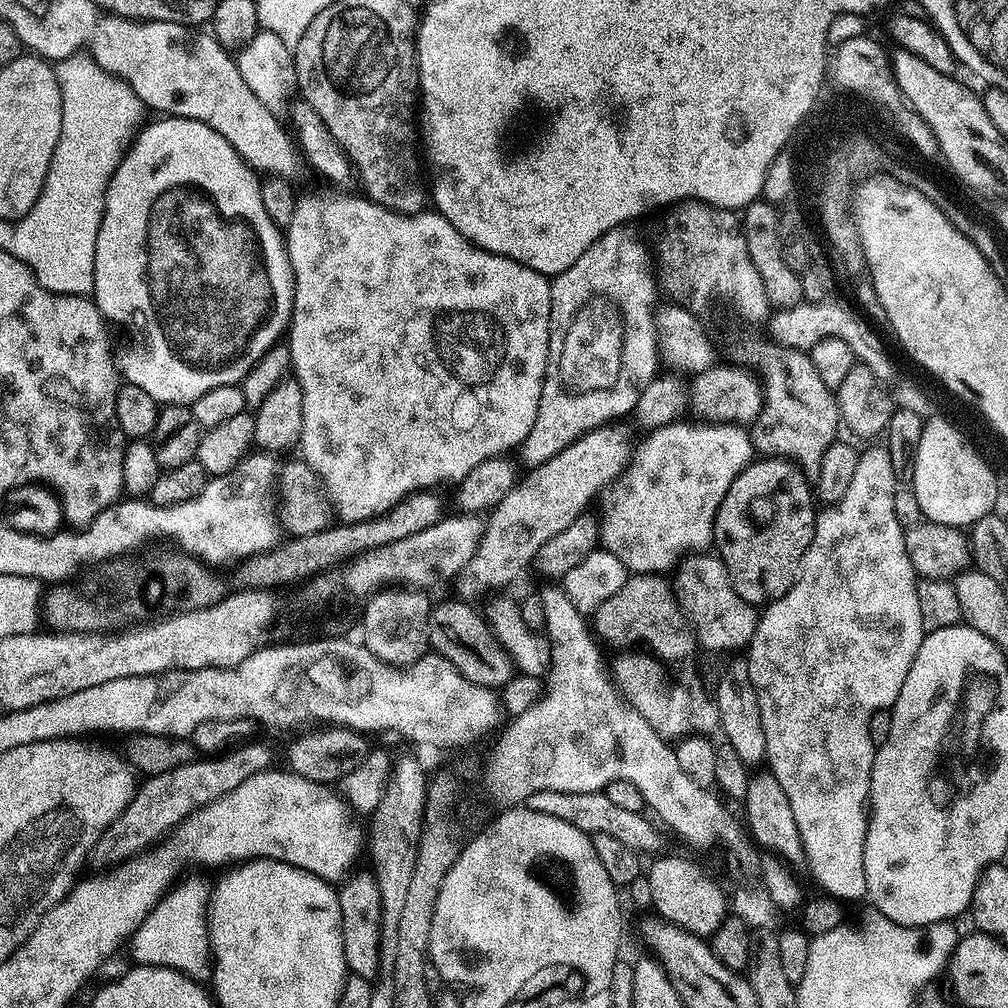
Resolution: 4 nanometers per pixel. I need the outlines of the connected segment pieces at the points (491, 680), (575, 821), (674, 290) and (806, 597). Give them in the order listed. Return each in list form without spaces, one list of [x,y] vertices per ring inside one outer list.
[[[459,598],[444,600],[428,613],[428,643],[437,656],[445,656],[470,682],[483,688],[503,689],[514,675],[514,665],[508,652],[496,639],[483,615],[471,603]]]
[[[542,790],[530,794],[526,806],[538,814],[550,814],[562,822],[570,822],[570,826],[578,826],[578,830],[588,833],[589,836],[611,834],[612,837],[618,838],[618,842],[626,842],[626,846],[637,849],[641,853],[648,852],[660,844],[652,826],[653,821],[644,812],[622,810],[614,806],[614,802],[610,802],[610,798],[606,798],[604,792],[562,794],[562,790]]]
[[[682,200],[671,205],[664,214],[664,225],[660,228],[659,280],[663,295],[665,292],[671,303],[680,304],[696,318],[697,324],[714,341],[719,355],[721,352],[728,359],[725,361],[729,365],[747,366],[758,377],[764,404],[750,428],[753,449],[761,457],[779,458],[795,464],[809,481],[816,481],[822,466],[822,454],[836,443],[836,431],[841,431],[840,411],[833,389],[818,378],[811,355],[799,348],[783,348],[766,335],[770,328],[770,305],[762,277],[758,275],[754,262],[750,262],[750,250],[746,250],[741,217],[731,208],[716,208],[700,200]]]
[[[880,446],[880,448],[863,449],[858,458],[858,466],[854,469],[854,479],[850,482],[850,487],[846,489],[846,494],[842,494],[842,498],[835,505],[834,510],[831,507],[824,506],[816,513],[816,525],[814,526],[814,538],[810,542],[810,546],[806,550],[806,554],[800,563],[800,570],[796,573],[796,580],[790,586],[788,593],[782,597],[781,600],[773,600],[771,604],[767,605],[759,613],[756,621],[756,633],[754,638],[748,644],[746,649],[746,659],[748,661],[748,673],[750,674],[750,682],[756,691],[756,701],[758,702],[758,710],[762,714],[762,734],[766,734],[766,750],[764,755],[766,757],[767,767],[774,774],[774,778],[778,778],[779,784],[782,786],[782,791],[786,794],[786,798],[790,798],[790,810],[794,814],[794,823],[798,826],[798,834],[800,835],[800,842],[804,847],[804,858],[806,861],[806,868],[812,871],[812,876],[821,884],[823,891],[827,895],[841,901],[849,902],[848,900],[864,900],[867,897],[868,891],[866,890],[866,870],[864,869],[864,847],[866,846],[866,830],[868,829],[868,795],[870,794],[870,774],[874,766],[874,758],[876,757],[877,745],[873,744],[868,736],[868,727],[870,726],[870,718],[874,718],[874,714],[883,708],[891,709],[892,703],[898,698],[898,690],[902,690],[902,682],[906,682],[906,673],[910,671],[910,665],[914,663],[914,658],[918,654],[918,646],[922,646],[924,637],[926,635],[924,627],[922,626],[922,613],[918,610],[918,590],[916,589],[916,582],[918,579],[917,572],[914,566],[911,565],[910,558],[907,557],[906,542],[905,542],[905,528],[898,522],[898,514],[894,514],[894,494],[898,487],[898,481],[894,474],[894,466],[890,466],[890,454],[887,447]]]

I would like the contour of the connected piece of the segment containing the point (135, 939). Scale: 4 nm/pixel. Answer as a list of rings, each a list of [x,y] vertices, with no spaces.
[[[200,880],[177,883],[146,914],[132,936],[130,948],[137,965],[153,964],[185,972],[191,980],[207,981],[212,974],[212,939],[209,936],[210,888]]]

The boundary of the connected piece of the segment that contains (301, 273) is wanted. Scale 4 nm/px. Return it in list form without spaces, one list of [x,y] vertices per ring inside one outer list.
[[[327,190],[328,192],[312,192],[309,196],[301,195],[296,202],[294,218],[286,226],[286,243],[288,246],[288,257],[292,267],[292,279],[296,285],[294,298],[292,299],[292,322],[288,325],[286,343],[292,355],[292,372],[295,380],[300,384],[302,390],[302,434],[300,435],[299,451],[302,459],[311,466],[316,477],[319,477],[320,487],[325,497],[330,501],[330,508],[336,512],[341,521],[346,524],[354,524],[363,520],[373,520],[376,516],[384,516],[395,504],[402,502],[406,497],[416,493],[439,489],[439,484],[455,486],[474,470],[474,466],[482,466],[482,462],[495,460],[503,457],[504,452],[519,449],[520,443],[530,434],[530,426],[534,426],[534,418],[538,418],[538,402],[542,398],[542,382],[548,365],[548,319],[550,318],[550,306],[552,305],[552,286],[549,277],[533,268],[528,268],[519,260],[511,260],[505,256],[499,256],[493,252],[485,252],[483,248],[477,248],[471,244],[448,219],[441,216],[435,210],[423,212],[392,212],[389,208],[383,208],[380,204],[374,204],[363,195],[348,196],[344,190]]]

